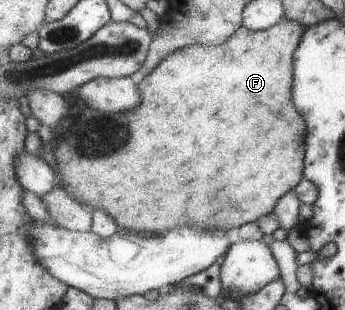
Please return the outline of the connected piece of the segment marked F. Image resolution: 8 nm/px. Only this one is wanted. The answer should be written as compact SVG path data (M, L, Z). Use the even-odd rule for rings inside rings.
M283 18L275 26L261 32L253 32L249 28L242 26L229 40L223 44L194 44L185 46L181 50L176 50L167 56L159 66L143 79L138 85L141 91L143 104L141 108L135 108L131 112L121 112L113 114L87 108L73 128L65 134L65 140L56 140L54 156L57 164L58 186L65 192L90 210L102 210L116 221L118 230L124 232L150 232L154 235L166 235L175 226L187 224L197 224L207 230L227 232L227 230L237 229L243 224L257 222L261 216L271 214L277 206L279 200L289 192L299 186L304 179L305 156L307 144L308 124L303 118L303 114L297 110L291 92L293 92L293 74L295 74L295 58L293 54L297 50L305 34L305 25L301 22Z

